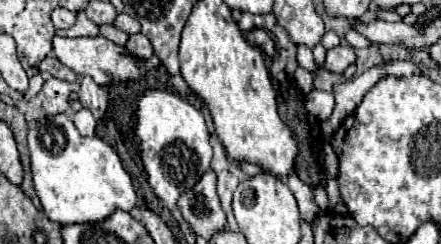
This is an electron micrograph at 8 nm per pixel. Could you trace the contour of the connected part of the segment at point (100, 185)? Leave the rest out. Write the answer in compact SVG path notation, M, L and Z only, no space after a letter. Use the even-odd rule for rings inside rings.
M56 114L46 118L42 126L38 122L28 124L28 148L30 148L30 158L32 158L32 178L34 178L34 188L36 194L42 202L44 214L62 226L66 224L94 224L100 220L106 220L112 216L116 210L130 212L136 206L136 192L132 186L130 176L126 174L122 160L118 154L98 136L84 138L76 130L74 122L66 114Z

